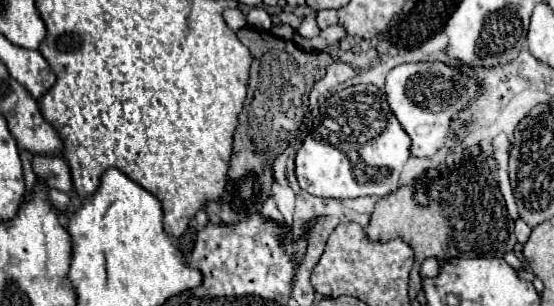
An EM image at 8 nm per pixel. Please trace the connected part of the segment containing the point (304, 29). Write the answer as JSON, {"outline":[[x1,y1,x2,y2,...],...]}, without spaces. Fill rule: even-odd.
{"outline":[[307,16,307,18,303,18,303,22,301,22,301,26,299,26,297,32,299,32,301,36,305,36,305,38,313,38,313,36,317,36,321,30,319,30,315,18,313,18,313,16]]}

